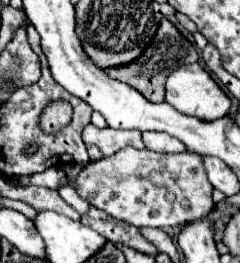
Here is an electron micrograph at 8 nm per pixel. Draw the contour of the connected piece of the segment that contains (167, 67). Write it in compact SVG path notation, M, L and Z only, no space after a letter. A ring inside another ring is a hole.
M161 20L157 34L153 36L151 44L143 50L143 54L139 58L135 58L133 62L125 64L125 66L117 66L117 68L105 68L103 72L119 82L125 82L129 86L133 86L137 92L141 92L149 102L163 102L165 100L165 82L167 76L183 64L193 64L197 62L197 50L195 46L169 22L169 20Z

